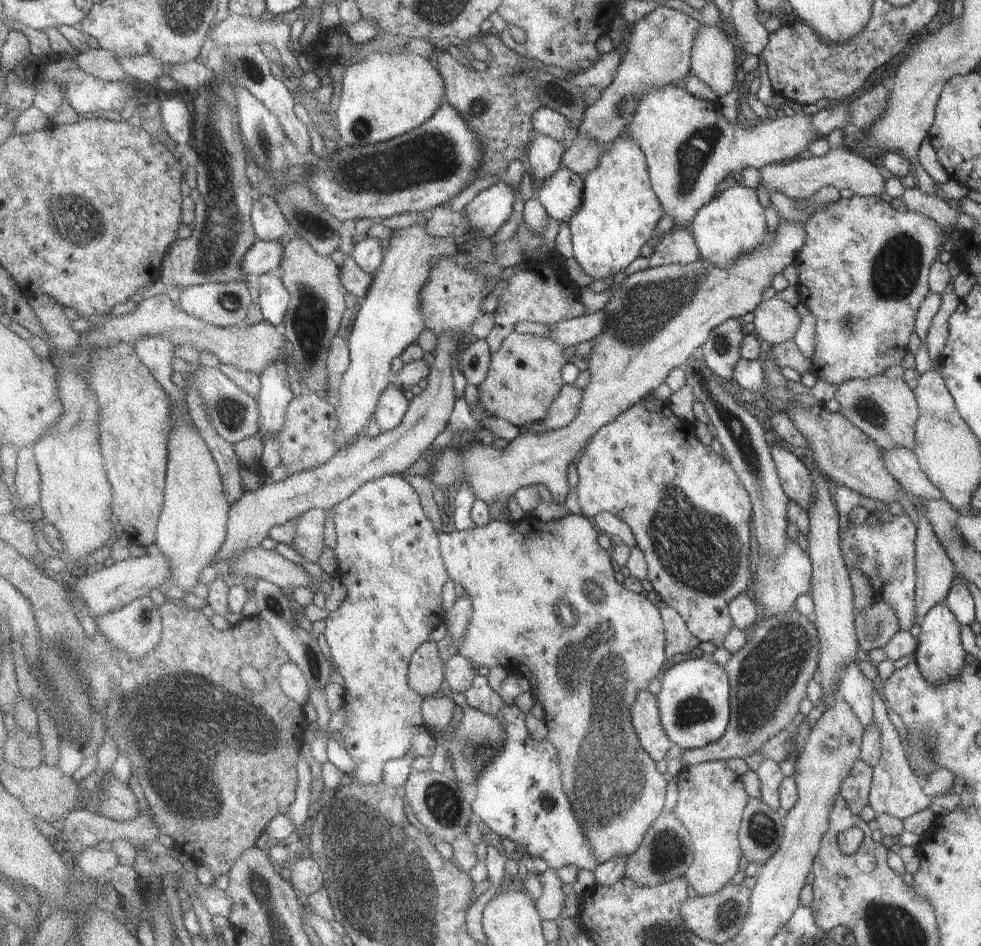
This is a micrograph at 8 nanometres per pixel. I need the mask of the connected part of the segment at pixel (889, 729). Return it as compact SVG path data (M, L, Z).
M875 690L872 692L872 720L880 734L880 757L877 764L872 767L868 805L875 815L883 813L902 821L905 817L927 808L930 798L921 791L922 784L913 774L897 731L888 719L887 710Z

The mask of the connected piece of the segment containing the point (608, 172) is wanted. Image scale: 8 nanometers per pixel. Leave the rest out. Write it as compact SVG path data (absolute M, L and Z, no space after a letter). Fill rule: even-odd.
M625 133L602 156L600 165L584 177L584 203L569 223L573 257L581 270L597 280L621 276L641 256L645 244L655 243L659 220L666 214L652 187L643 149Z

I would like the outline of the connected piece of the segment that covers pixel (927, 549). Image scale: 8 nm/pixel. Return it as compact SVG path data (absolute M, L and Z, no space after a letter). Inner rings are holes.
M920 502L915 507L918 514L918 524L914 538L914 601L913 614L916 621L921 620L933 605L937 605L948 593L948 588L954 580L955 572L946 552L937 542L927 519L923 516Z

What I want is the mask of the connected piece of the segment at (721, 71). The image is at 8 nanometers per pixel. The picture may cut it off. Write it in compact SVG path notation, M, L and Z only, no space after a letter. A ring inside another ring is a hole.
M701 25L697 29L697 36L693 41L693 48L690 54L690 75L695 76L699 82L708 86L711 92L715 92L717 100L731 92L735 83L735 50L730 38L717 26Z

